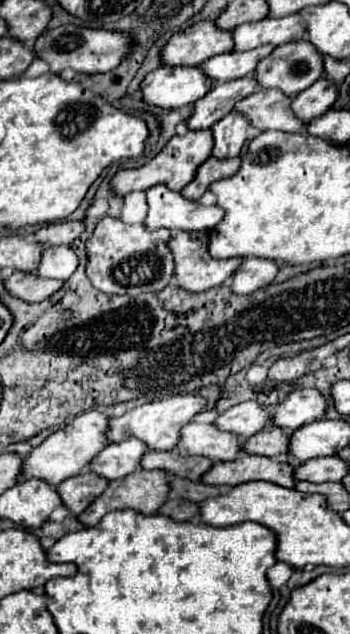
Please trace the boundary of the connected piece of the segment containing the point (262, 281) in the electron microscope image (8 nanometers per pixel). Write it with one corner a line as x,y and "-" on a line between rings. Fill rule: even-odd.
250,257
234,273
230,287
234,293
250,295
260,287
270,285
274,281
276,273
280,271
280,267
282,265
278,265
278,261
266,261
260,257

